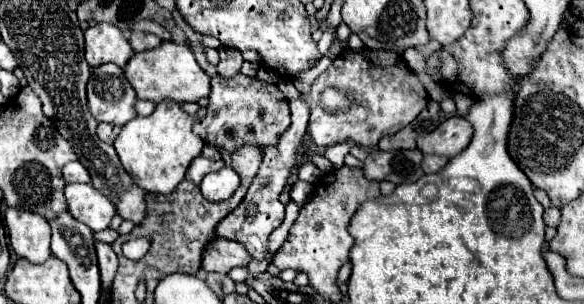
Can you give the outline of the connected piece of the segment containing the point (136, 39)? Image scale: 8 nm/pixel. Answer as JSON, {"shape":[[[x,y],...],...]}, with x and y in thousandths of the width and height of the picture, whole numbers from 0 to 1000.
{"shape":[[[224,105],[221,145],[231,171],[245,171],[245,164],[259,164],[269,158],[276,145],[276,132],[265,112],[248,112],[248,105]]]}

